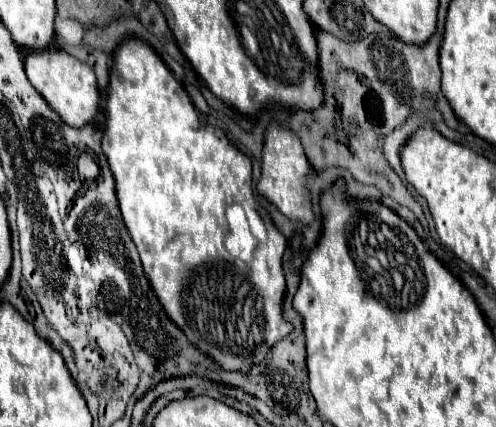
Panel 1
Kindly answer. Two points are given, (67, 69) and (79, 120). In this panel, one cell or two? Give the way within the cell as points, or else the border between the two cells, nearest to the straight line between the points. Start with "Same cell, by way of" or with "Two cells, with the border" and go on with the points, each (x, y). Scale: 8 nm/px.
Same cell, by way of (71, 95)

